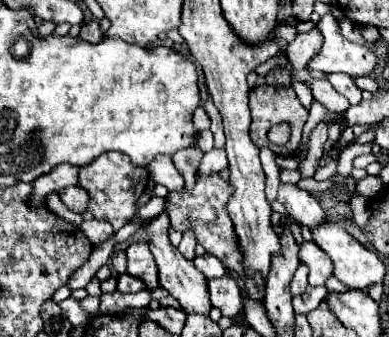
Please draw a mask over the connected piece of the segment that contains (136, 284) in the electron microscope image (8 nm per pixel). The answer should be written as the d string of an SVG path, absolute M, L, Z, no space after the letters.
M127 273L117 277L117 291L119 293L137 293L141 289L145 289L145 285L143 285L141 279L135 279L135 277L127 275Z

